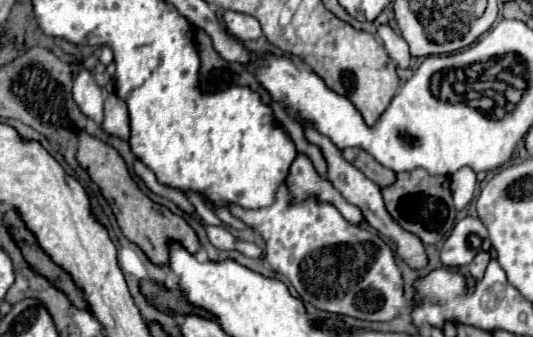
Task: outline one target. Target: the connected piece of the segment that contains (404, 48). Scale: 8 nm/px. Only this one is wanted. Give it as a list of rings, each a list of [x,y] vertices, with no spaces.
[[[380,25],[378,27],[378,37],[382,39],[388,55],[394,59],[394,63],[402,69],[410,67],[410,61],[412,61],[412,55],[408,51],[408,43],[402,39],[402,35],[398,35],[392,27],[388,25]]]

